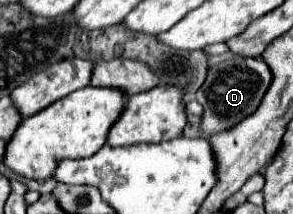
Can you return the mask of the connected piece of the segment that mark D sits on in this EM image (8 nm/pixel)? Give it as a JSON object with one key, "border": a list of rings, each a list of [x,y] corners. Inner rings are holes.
{"border":[[[235,56],[209,68],[207,80],[197,90],[197,102],[203,106],[199,128],[205,134],[205,138],[211,138],[211,134],[215,132],[233,128],[235,124],[251,116],[259,108],[269,84],[271,84],[271,70],[261,58]]]}

